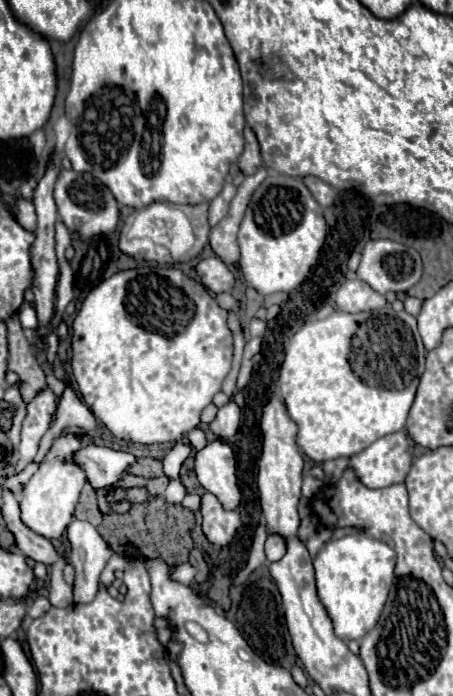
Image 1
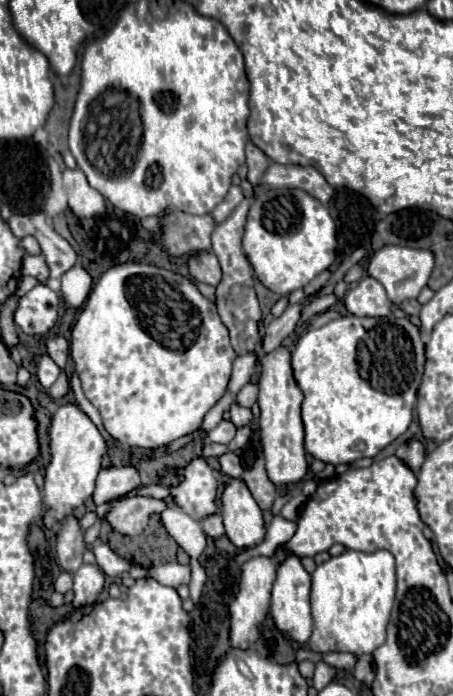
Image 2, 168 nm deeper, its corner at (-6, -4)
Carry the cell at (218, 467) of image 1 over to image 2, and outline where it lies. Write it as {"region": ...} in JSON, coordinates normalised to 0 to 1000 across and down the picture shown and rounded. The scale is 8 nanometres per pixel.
{"region":[[[512,687],[490,710],[490,744],[503,776],[521,787],[561,787],[587,770],[578,733],[534,690]]]}

